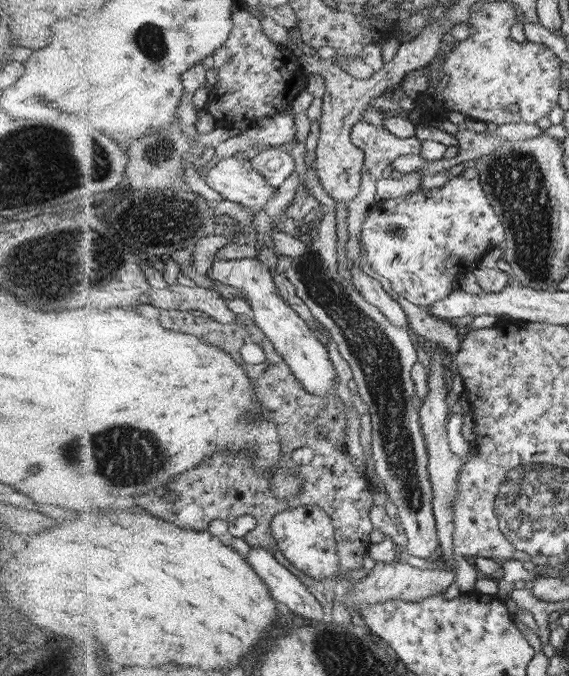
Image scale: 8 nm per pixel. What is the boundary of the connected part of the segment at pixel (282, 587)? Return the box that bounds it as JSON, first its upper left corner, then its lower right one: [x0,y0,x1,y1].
[246,546,330,621]

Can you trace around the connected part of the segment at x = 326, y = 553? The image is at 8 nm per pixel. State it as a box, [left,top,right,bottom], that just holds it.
[273,506,340,583]

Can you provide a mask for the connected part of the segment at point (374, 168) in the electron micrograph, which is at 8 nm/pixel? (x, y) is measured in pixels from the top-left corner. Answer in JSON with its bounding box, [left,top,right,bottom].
[349,121,422,180]

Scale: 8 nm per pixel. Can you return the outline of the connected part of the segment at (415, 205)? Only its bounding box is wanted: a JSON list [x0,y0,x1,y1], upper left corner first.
[360,174,506,305]

